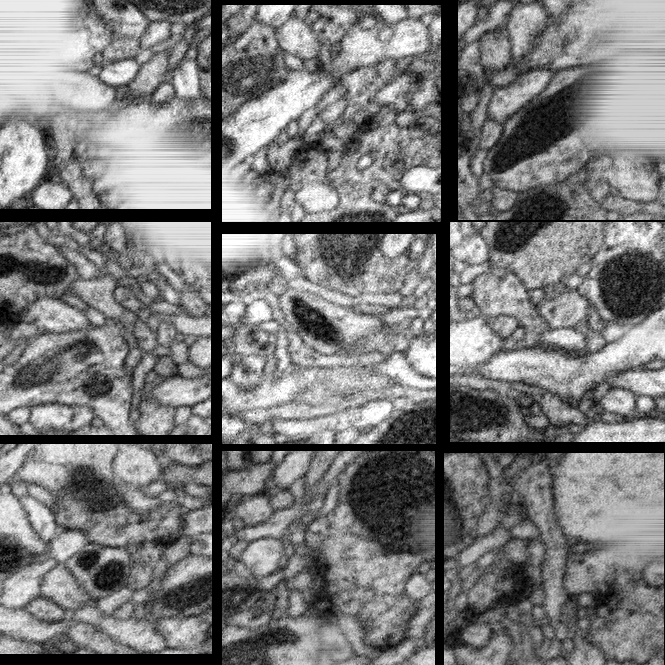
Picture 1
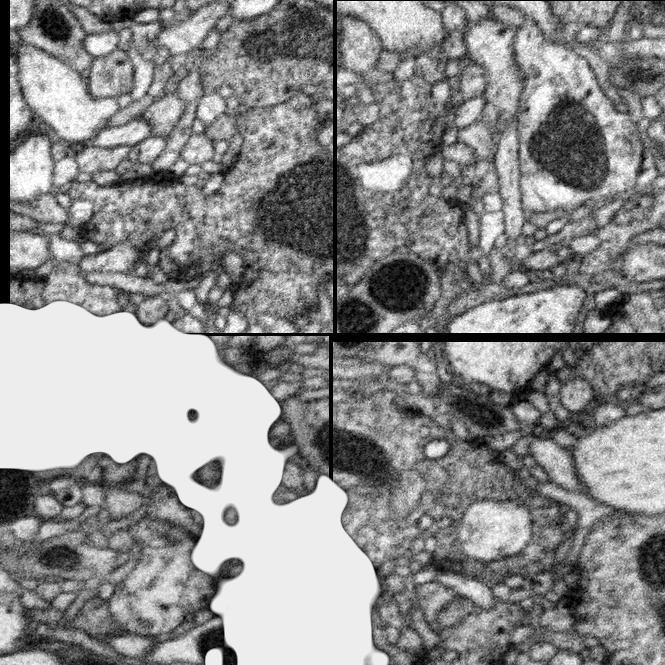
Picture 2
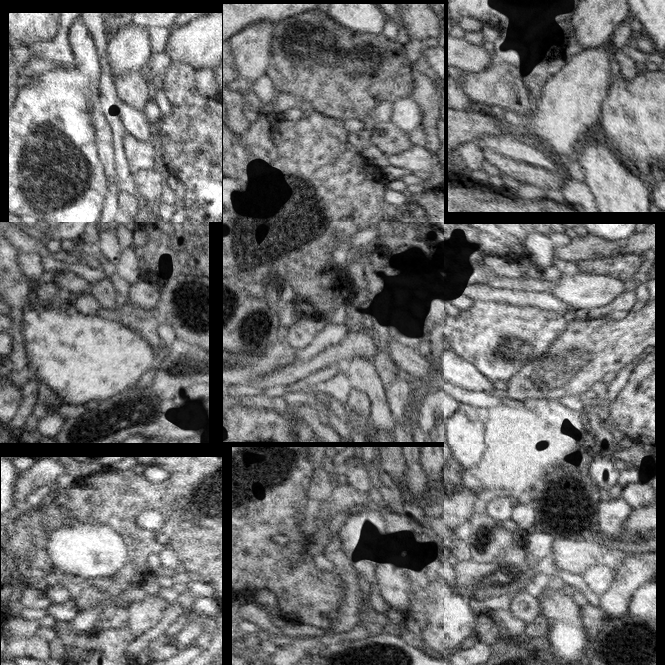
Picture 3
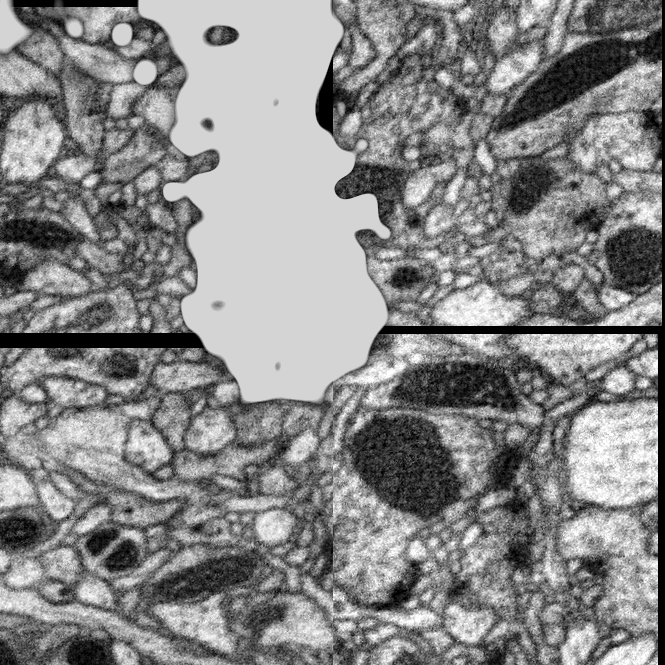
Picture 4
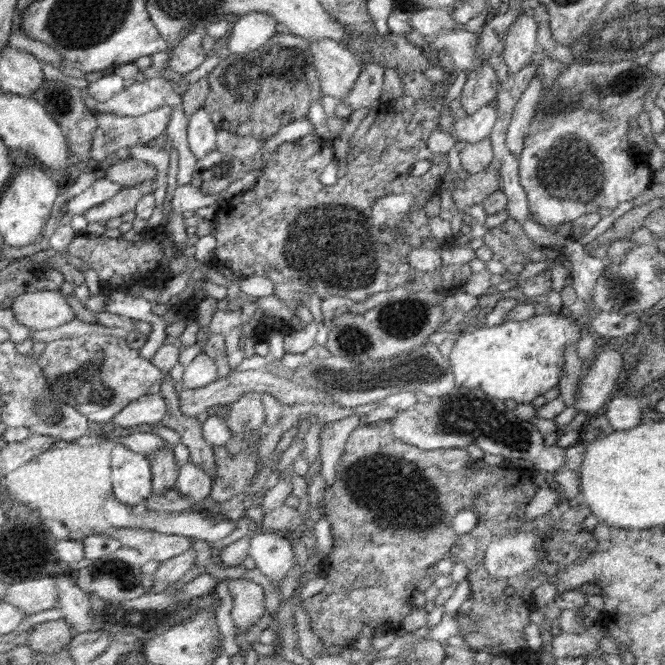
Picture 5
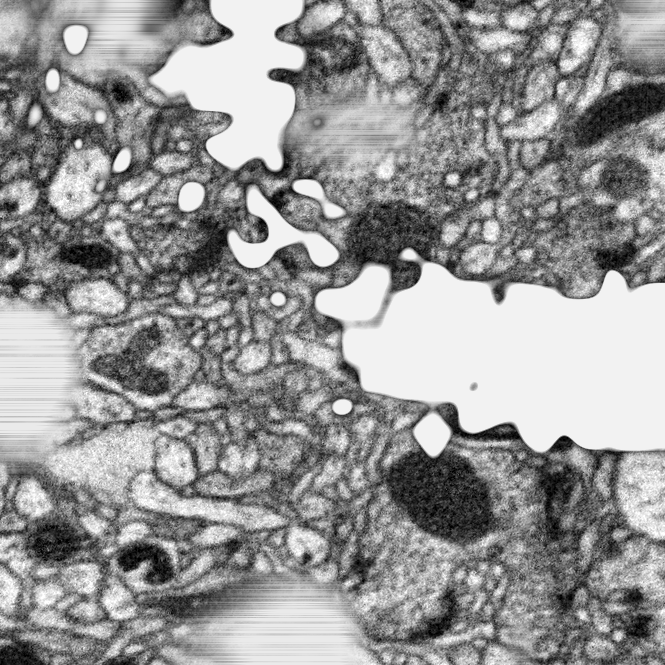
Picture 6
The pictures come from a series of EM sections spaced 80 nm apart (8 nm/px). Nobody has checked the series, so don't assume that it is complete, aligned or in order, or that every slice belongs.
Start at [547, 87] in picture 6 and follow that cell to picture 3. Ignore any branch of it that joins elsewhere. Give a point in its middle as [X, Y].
[132, 89]

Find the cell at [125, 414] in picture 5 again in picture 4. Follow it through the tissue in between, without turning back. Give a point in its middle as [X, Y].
[180, 376]

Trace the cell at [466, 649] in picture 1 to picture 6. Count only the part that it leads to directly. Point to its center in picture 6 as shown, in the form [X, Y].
[498, 660]

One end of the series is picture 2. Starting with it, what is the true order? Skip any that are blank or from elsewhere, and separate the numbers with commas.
2, 3, 5, 6, 4, 1

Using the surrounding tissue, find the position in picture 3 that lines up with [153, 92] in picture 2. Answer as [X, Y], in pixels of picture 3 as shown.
[468, 100]

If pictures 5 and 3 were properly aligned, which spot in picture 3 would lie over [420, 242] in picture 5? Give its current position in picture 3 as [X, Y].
[178, 223]

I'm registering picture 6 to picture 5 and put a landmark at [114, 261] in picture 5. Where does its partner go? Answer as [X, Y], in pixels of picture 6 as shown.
[165, 247]

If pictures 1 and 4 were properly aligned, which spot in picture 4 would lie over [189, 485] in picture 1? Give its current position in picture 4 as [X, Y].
[205, 471]

